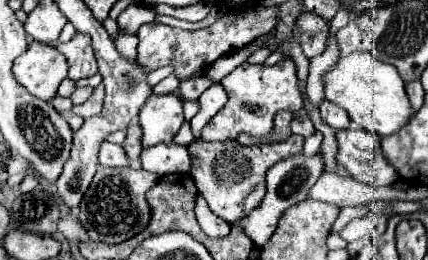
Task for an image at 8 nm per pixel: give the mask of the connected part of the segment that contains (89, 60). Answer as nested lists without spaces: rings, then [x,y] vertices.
[[[77,32],[69,42],[59,42],[55,48],[65,54],[65,58],[69,62],[71,80],[81,80],[81,78],[97,74],[93,46],[91,46],[91,38],[87,34]]]

